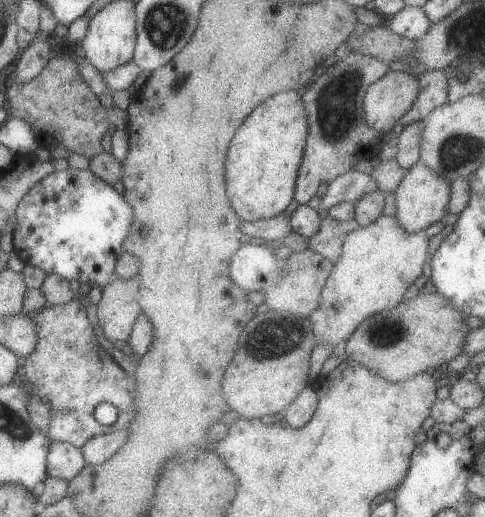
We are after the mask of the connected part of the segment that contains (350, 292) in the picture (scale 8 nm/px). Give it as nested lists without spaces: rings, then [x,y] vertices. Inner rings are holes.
[[[380,215],[368,227],[356,227],[356,230],[346,237],[343,257],[335,264],[334,270],[326,283],[321,307],[310,316],[315,324],[318,344],[330,343],[336,346],[342,341],[346,342],[354,334],[360,322],[366,319],[367,316],[378,311],[394,308],[402,300],[406,288],[422,274],[429,239],[425,230],[413,233],[406,232],[397,223],[395,216],[389,215]]]

